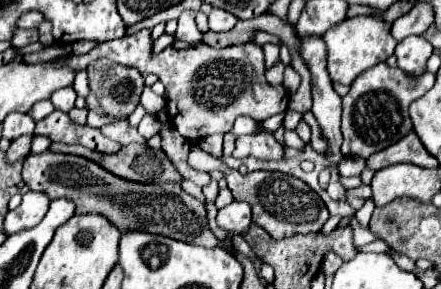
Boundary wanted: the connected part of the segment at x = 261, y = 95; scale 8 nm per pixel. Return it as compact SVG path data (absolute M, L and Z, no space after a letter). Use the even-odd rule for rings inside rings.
M141 30L133 36L123 36L119 40L101 42L89 54L83 56L67 56L67 60L55 60L57 64L71 66L73 70L87 68L91 60L109 58L123 66L133 66L139 72L153 72L165 84L169 92L167 114L171 116L173 126L187 140L201 140L211 134L225 134L233 128L237 116L251 116L255 120L267 120L273 114L285 112L289 94L283 86L269 86L265 80L265 60L263 48L255 42L247 42L241 46L229 46L223 50L209 48L199 42L189 48L175 48L175 44L167 46L161 54L151 56L153 40L149 30Z

